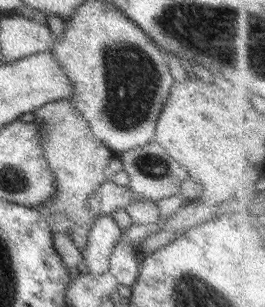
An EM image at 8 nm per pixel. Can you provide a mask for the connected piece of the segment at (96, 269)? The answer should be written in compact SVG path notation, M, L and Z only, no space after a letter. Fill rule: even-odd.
M99 215L87 235L89 240L86 248L79 253L80 259L86 266L83 274L97 276L108 273L110 256L115 245L122 238L122 230L111 215Z

